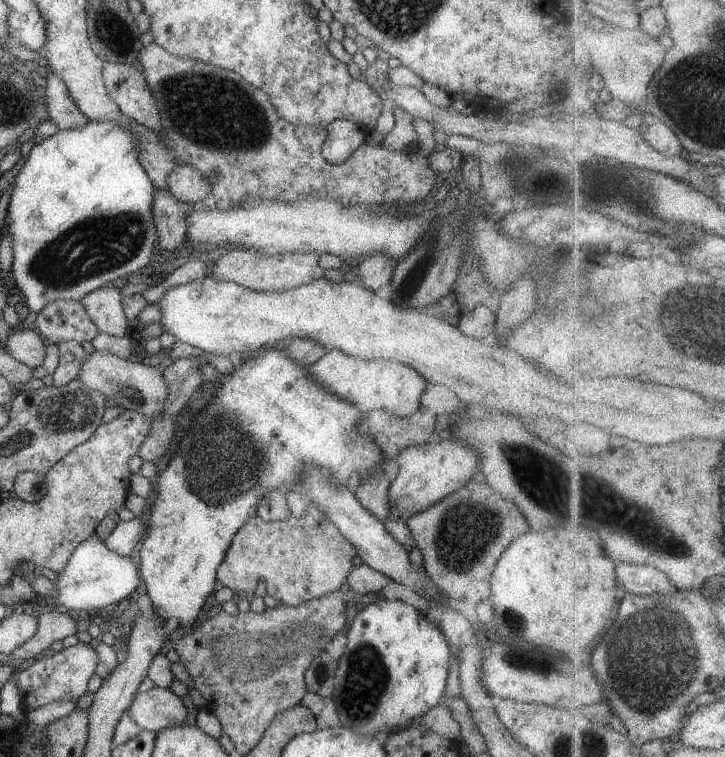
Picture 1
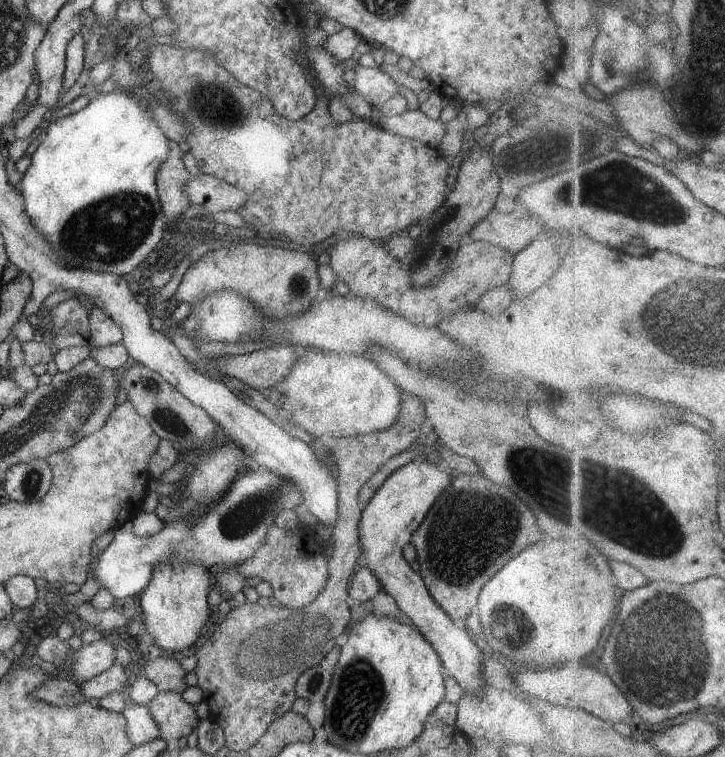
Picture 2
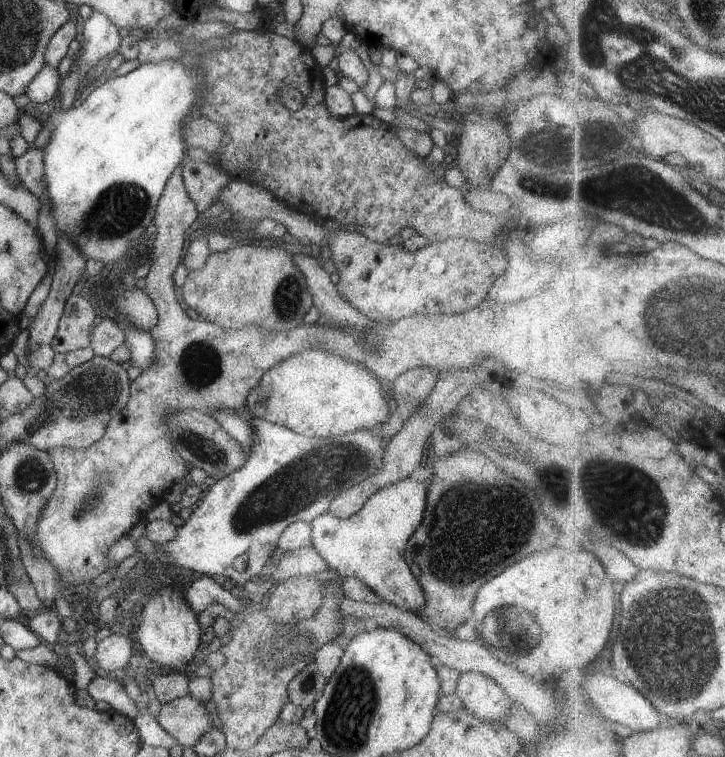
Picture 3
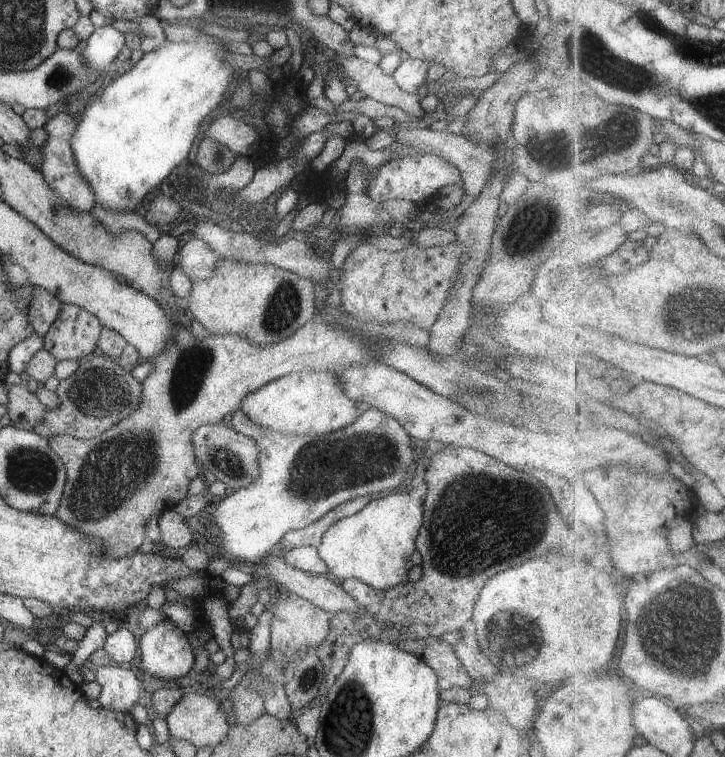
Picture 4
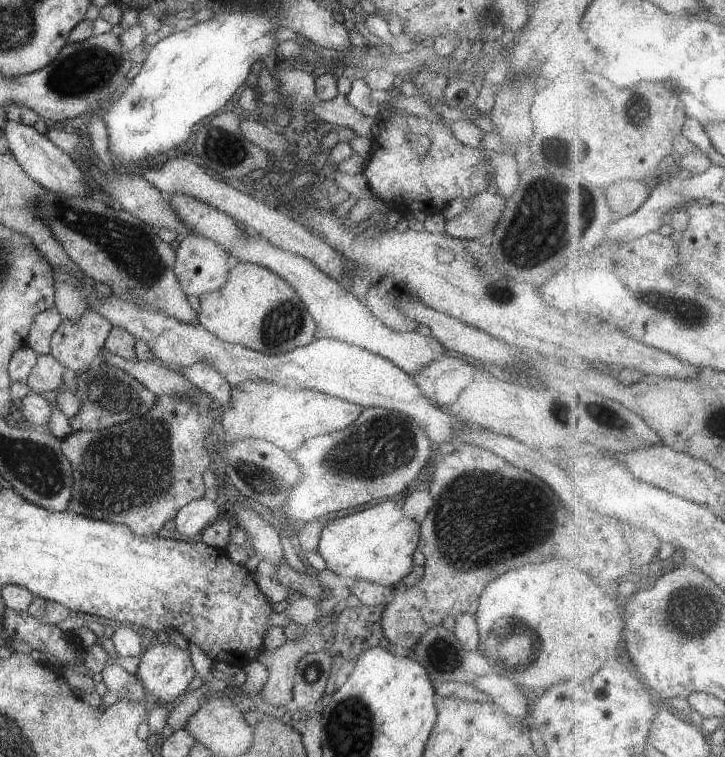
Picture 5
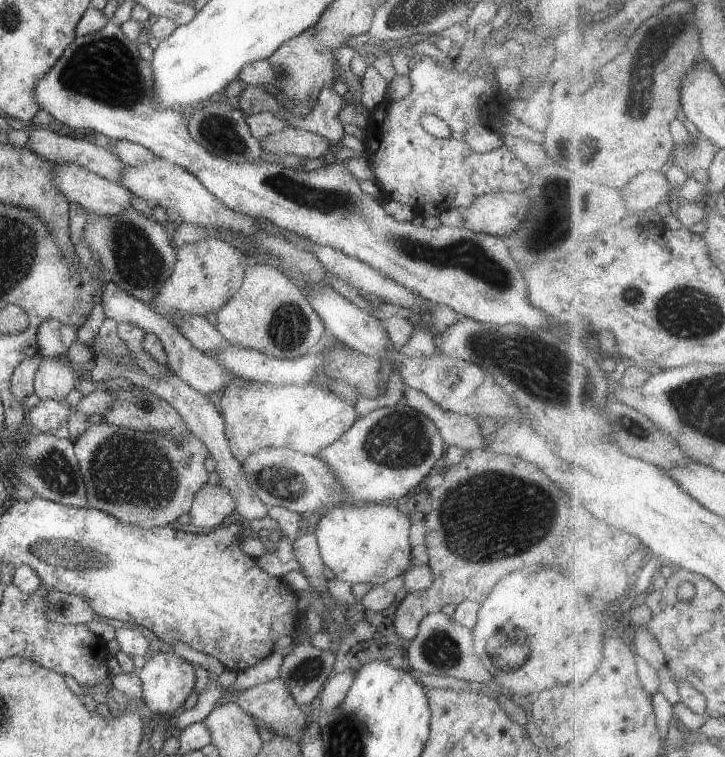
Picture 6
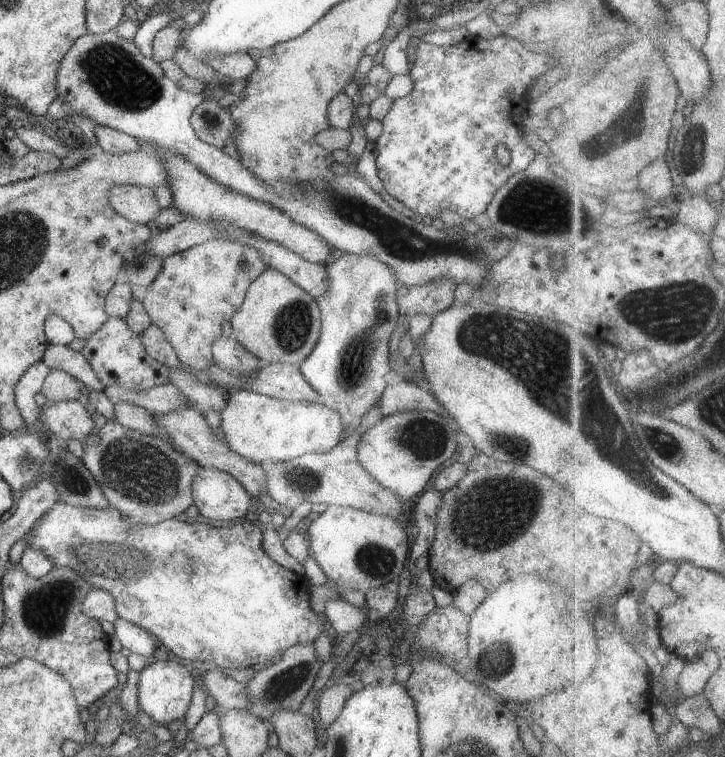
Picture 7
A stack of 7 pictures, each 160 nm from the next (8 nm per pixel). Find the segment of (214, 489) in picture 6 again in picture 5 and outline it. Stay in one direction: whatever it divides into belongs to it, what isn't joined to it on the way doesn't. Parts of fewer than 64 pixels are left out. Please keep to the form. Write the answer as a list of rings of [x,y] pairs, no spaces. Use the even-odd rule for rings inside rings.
[[[201,496],[189,501],[174,514],[175,530],[181,536],[192,537],[215,521],[220,514],[223,514],[223,511],[212,500],[207,500]]]

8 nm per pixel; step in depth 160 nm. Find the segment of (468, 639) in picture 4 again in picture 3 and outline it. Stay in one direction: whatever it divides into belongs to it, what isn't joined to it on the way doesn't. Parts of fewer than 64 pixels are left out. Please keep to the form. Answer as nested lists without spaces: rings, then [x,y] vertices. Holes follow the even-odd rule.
[[[477,671],[460,673],[455,693],[461,699],[463,708],[468,710],[476,719],[485,724],[497,721],[504,726],[503,719],[505,713],[508,712],[509,701],[503,693],[503,689],[492,678]]]

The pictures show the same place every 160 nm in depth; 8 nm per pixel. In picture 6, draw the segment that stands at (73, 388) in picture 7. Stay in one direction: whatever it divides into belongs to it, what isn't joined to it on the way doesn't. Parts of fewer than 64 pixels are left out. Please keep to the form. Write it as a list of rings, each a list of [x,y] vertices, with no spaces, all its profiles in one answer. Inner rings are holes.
[[[43,357],[33,376],[33,393],[40,400],[61,401],[75,387],[76,373],[54,357]]]

